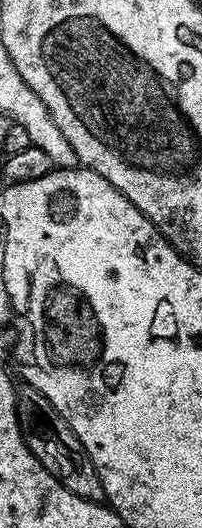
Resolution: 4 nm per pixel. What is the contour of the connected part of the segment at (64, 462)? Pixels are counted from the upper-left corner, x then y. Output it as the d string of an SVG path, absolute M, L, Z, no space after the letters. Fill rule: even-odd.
M23 383L17 389L17 394L18 424L24 429L30 453L44 466L44 470L48 470L48 474L52 474L65 488L72 490L76 498L84 498L97 504L103 503L106 495L100 482L100 474L96 474L92 458L88 458L72 426L64 422L64 418L54 409L52 402L48 402L48 398L44 398L44 394L40 394L40 390L36 390L31 384Z

